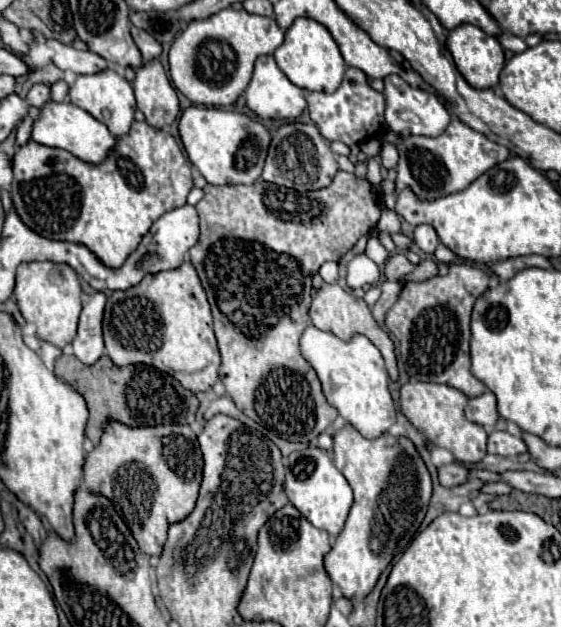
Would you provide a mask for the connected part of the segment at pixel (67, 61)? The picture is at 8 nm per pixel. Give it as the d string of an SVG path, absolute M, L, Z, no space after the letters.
M43 39L43 43L53 51L53 63L63 71L69 69L77 75L83 75L83 73L99 73L105 67L109 67L105 59L99 59L99 55L91 51L77 51L71 45L59 43L55 39Z

